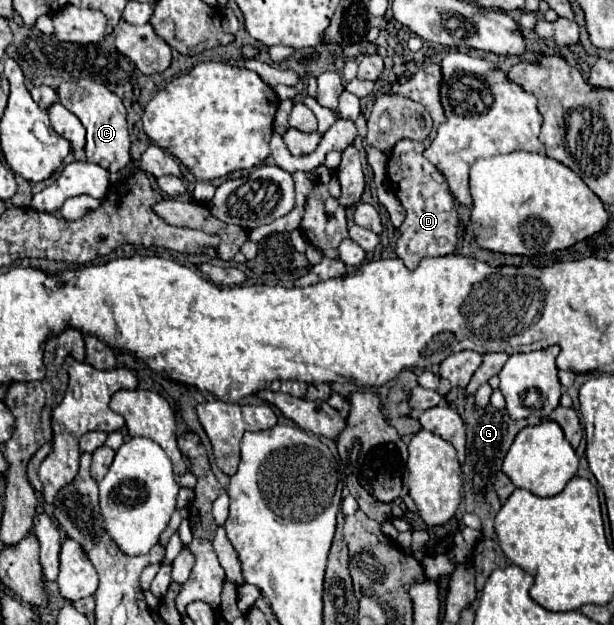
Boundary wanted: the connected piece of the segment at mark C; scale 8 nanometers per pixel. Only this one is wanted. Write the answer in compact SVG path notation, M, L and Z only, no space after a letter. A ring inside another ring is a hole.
M93 79L61 83L57 95L61 105L67 107L73 115L77 115L86 129L87 161L101 165L109 173L123 169L131 161L131 157L129 157L129 133L127 133L125 106L121 103L121 99L115 93L111 93L105 85Z

